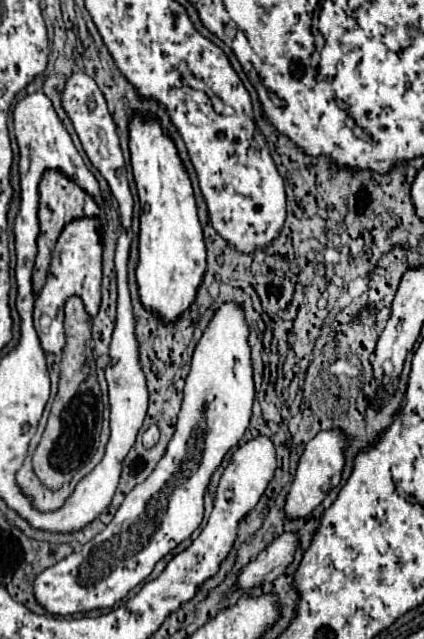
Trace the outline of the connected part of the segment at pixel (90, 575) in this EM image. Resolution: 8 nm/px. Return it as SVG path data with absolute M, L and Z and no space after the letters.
M223 304L215 312L193 352L177 430L163 460L159 460L143 484L125 496L125 502L103 532L79 552L73 552L35 578L35 598L47 612L73 616L111 608L141 584L167 552L199 528L203 496L211 476L221 466L225 454L243 438L251 418L255 388L247 334L241 308Z

